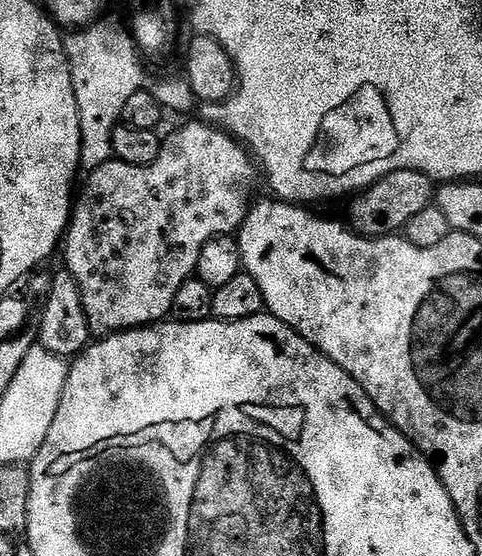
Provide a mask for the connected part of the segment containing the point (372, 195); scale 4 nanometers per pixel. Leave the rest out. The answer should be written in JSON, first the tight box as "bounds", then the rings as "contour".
{"bounds":[349,171,435,237],"contour":[[[394,171],[353,196],[349,226],[363,237],[393,236],[401,232],[420,209],[431,206],[435,195],[435,184],[426,175],[418,171]]]}

